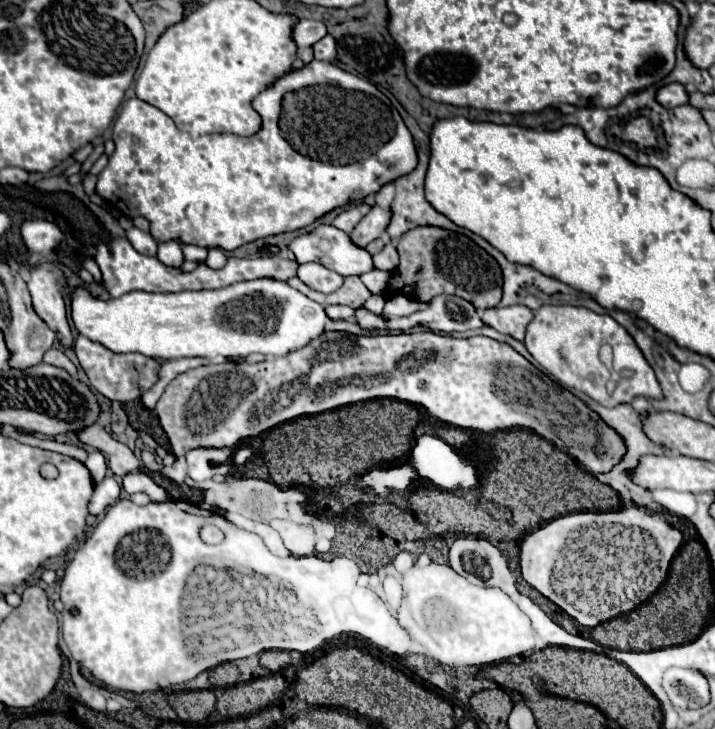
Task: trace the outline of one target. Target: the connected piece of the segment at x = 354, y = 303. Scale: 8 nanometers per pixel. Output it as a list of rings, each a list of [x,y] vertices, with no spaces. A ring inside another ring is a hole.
[[[290,277],[286,283],[288,283],[290,287],[294,287],[294,289],[298,289],[298,291],[302,291],[302,293],[308,295],[310,299],[322,303],[322,305],[338,303],[338,305],[348,305],[348,307],[360,309],[362,303],[372,295],[372,293],[364,287],[364,283],[362,283],[358,277],[346,277],[344,283],[342,283],[342,287],[336,289],[334,293],[328,293],[328,295],[316,293],[316,291],[312,291],[312,289],[308,289],[298,277]]]

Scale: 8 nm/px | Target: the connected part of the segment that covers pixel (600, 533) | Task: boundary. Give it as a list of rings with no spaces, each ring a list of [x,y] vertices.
[[[628,491],[620,495],[620,509],[614,511],[580,511],[544,523],[540,529],[528,531],[518,543],[520,571],[526,583],[540,591],[546,599],[566,611],[578,625],[594,629],[604,621],[610,621],[622,613],[646,603],[652,593],[664,583],[668,575],[674,551],[684,543],[682,531],[666,523],[662,515],[650,513],[642,503],[634,501]]]

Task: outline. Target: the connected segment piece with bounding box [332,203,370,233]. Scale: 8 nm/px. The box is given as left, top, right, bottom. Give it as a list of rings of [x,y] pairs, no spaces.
[[[366,203],[352,205],[352,207],[344,209],[342,213],[338,213],[336,219],[332,221],[332,225],[338,227],[338,229],[342,229],[342,231],[346,231],[346,233],[352,233],[354,225],[356,225],[368,211],[370,211],[370,205],[366,205]]]

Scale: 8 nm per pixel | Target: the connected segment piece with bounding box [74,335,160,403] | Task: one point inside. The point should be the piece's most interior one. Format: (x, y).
(122, 377)

